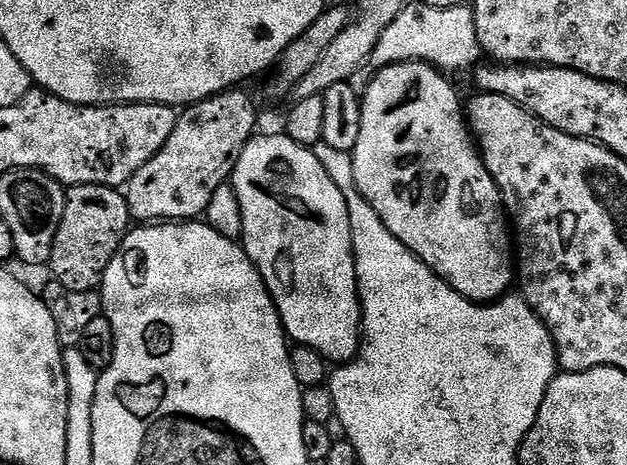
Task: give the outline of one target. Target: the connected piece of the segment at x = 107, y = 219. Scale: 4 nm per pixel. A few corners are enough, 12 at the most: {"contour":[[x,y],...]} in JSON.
{"contour":[[69,187],[48,263],[97,291],[131,229],[121,189]]}

